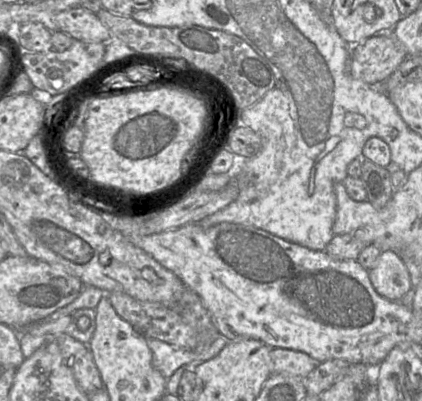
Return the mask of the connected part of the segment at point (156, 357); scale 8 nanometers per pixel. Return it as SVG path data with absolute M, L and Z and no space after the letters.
M222 335L218 336L212 344L193 349L179 348L153 338L146 338L146 341L152 352L154 367L166 379L180 367L192 367L214 358L229 343Z

